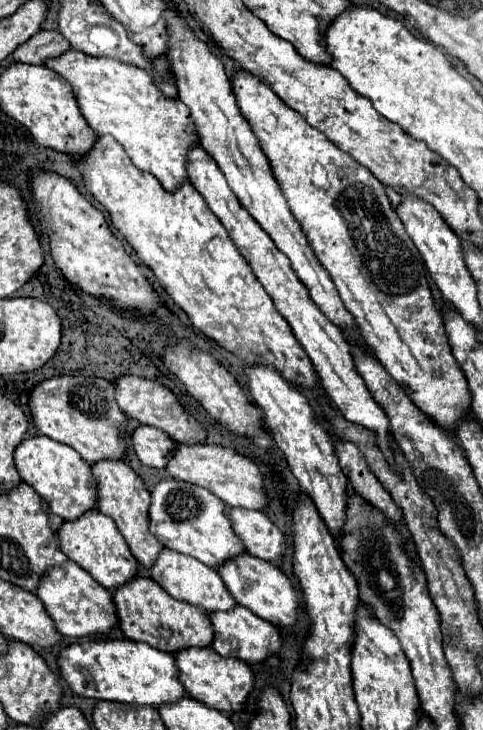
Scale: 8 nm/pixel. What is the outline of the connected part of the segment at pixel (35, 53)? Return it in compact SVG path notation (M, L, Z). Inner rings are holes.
M41 30L29 42L21 44L13 52L13 58L25 64L45 64L49 58L57 58L67 50L71 50L71 44L59 32Z

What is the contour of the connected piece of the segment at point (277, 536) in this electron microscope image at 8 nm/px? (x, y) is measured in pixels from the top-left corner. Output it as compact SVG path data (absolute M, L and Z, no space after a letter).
M227 506L227 512L249 554L267 562L279 562L283 558L287 552L285 534L263 512L239 510L231 506Z

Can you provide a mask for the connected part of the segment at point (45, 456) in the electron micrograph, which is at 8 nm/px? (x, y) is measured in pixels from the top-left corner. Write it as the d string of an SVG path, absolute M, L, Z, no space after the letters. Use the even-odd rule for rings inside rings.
M45 436L27 438L15 450L15 466L23 482L29 484L49 504L51 512L63 520L77 520L87 510L97 508L97 480L93 478L91 464L73 448Z

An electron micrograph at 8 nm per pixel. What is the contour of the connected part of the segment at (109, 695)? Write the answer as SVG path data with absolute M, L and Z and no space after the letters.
M87 640L73 644L61 652L59 668L75 694L95 700L161 708L165 704L175 704L185 696L185 688L181 688L181 680L177 680L173 654L155 650L143 642Z

